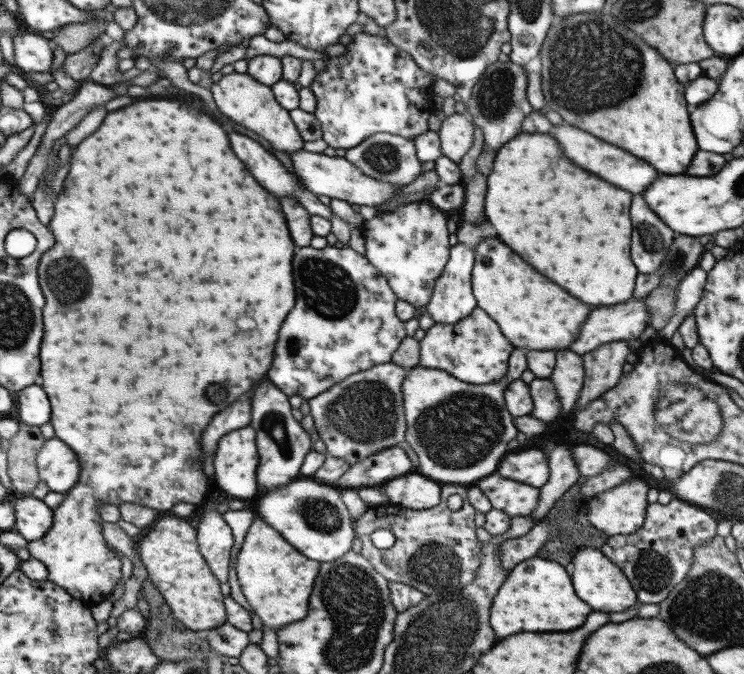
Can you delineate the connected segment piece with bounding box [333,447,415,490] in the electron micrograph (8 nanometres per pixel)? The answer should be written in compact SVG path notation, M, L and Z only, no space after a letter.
M391 447L351 465L333 485L341 490L377 487L413 471L415 469L406 452Z

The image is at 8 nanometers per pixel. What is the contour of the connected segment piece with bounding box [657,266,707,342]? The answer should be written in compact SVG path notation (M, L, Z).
M696 266L679 282L675 315L658 332L659 340L670 341L674 332L678 330L681 320L693 312L701 299L706 281L707 272L700 266Z

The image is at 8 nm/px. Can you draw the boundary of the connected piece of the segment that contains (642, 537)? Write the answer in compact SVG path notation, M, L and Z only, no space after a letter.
M677 498L665 505L650 503L645 521L636 532L608 537L600 551L629 578L640 603L659 604L690 572L694 548L704 546L716 535L716 520L707 510Z

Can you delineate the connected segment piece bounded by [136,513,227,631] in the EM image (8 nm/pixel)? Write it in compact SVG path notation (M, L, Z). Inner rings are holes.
M165 513L158 522L136 540L138 553L146 567L149 580L162 592L172 614L190 630L212 630L227 622L227 612L220 591L221 582L202 558L197 543L197 530L189 520Z

